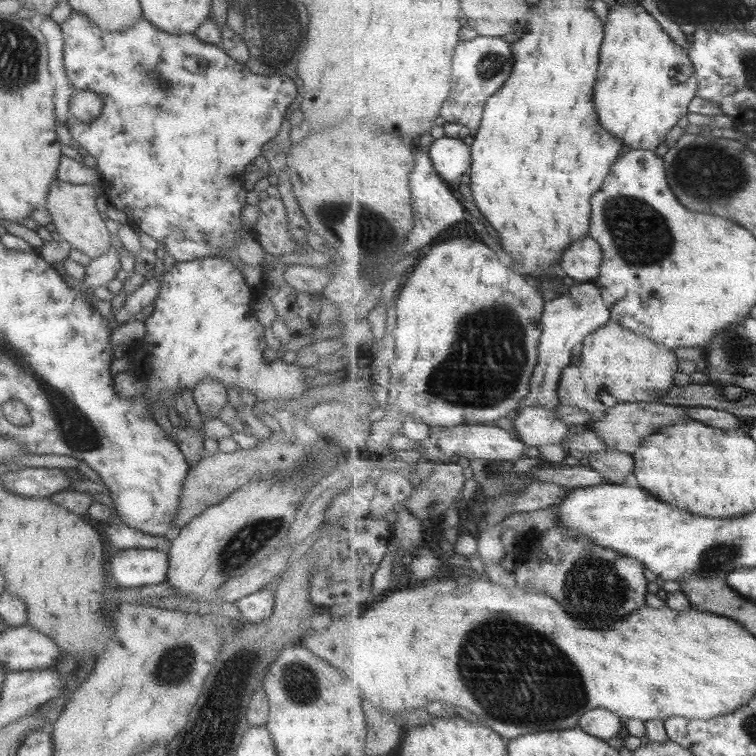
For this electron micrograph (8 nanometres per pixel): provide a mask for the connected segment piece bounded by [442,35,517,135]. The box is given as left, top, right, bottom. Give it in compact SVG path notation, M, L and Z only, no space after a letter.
M482 35L471 41L461 41L455 54L454 90L442 107L442 116L448 122L464 124L473 135L482 128L488 101L514 76L517 61L513 42L513 38L506 41L502 37Z

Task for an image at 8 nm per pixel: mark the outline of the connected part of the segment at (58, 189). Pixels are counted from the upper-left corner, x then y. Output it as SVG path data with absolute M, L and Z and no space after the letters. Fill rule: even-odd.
M56 178L50 185L45 206L52 214L52 220L60 238L70 242L72 248L83 252L86 261L98 258L108 251L112 243L112 234L104 223L105 216L97 208L100 199L97 197L95 185L72 184Z

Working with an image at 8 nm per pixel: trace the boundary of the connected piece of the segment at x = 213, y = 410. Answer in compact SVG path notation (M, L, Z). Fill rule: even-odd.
M202 379L193 388L193 398L204 421L219 418L220 410L228 404L227 387L214 379Z

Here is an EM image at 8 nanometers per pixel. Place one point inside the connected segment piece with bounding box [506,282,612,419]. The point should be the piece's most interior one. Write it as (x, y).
(569, 320)

